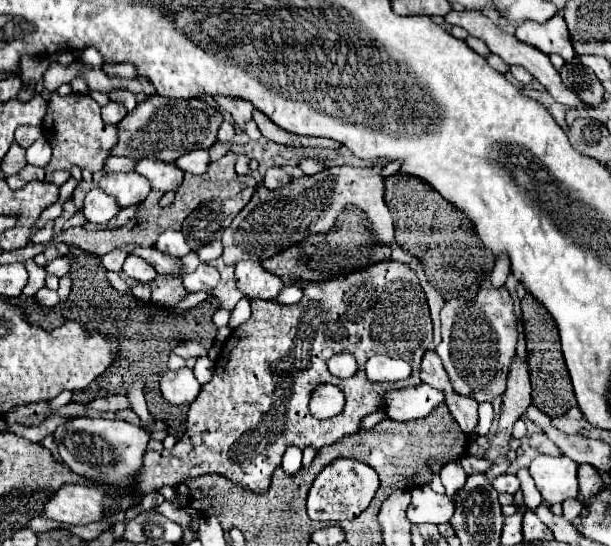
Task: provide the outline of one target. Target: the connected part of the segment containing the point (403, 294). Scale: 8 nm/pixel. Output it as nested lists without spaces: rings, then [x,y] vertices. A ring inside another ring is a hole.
[[[383,261],[383,263],[375,263],[367,269],[361,269],[361,271],[355,271],[347,277],[339,277],[339,279],[327,279],[327,281],[321,281],[321,283],[301,283],[301,289],[303,289],[303,299],[295,305],[277,305],[277,303],[269,303],[269,301],[261,301],[261,299],[251,299],[251,317],[247,323],[239,325],[237,329],[231,331],[229,339],[225,341],[225,345],[221,347],[221,355],[215,363],[215,369],[213,369],[213,377],[209,383],[203,385],[199,397],[191,403],[189,407],[189,413],[187,413],[187,429],[183,433],[183,437],[175,443],[175,447],[171,451],[147,451],[145,457],[143,457],[143,465],[141,469],[137,471],[135,475],[135,481],[133,481],[133,487],[131,487],[131,493],[135,495],[147,495],[147,493],[153,493],[153,491],[159,491],[163,485],[171,485],[171,487],[177,487],[181,481],[187,481],[187,479],[195,479],[195,477],[203,477],[203,475],[221,475],[233,483],[239,483],[243,489],[249,489],[253,493],[265,493],[271,485],[271,475],[273,471],[281,465],[281,457],[285,453],[285,449],[289,445],[297,445],[301,451],[307,449],[307,447],[313,447],[315,451],[319,451],[321,447],[325,445],[333,445],[335,441],[339,441],[341,437],[349,437],[353,433],[359,433],[361,431],[361,419],[373,411],[379,411],[385,407],[385,393],[393,391],[393,389],[405,389],[405,387],[417,387],[421,385],[421,379],[419,379],[419,371],[421,371],[421,357],[423,353],[427,351],[431,339],[433,339],[433,329],[431,329],[431,317],[429,317],[429,307],[427,307],[427,301],[425,301],[425,293],[417,281],[417,275],[403,263],[395,263],[395,261]],[[337,353],[351,353],[355,359],[357,359],[357,373],[349,379],[339,379],[339,377],[333,377],[329,371],[327,371],[327,359],[331,359],[333,355]],[[377,353],[387,353],[391,357],[399,357],[403,361],[407,361],[411,367],[413,367],[413,373],[409,379],[405,381],[399,381],[399,383],[369,383],[367,377],[365,377],[365,361],[371,357],[371,355],[377,355]],[[319,383],[333,383],[337,385],[343,395],[345,395],[345,409],[341,415],[333,417],[333,419],[325,419],[325,421],[319,421],[315,419],[311,413],[309,413],[309,399],[311,399],[311,393],[315,391],[315,387]]]

